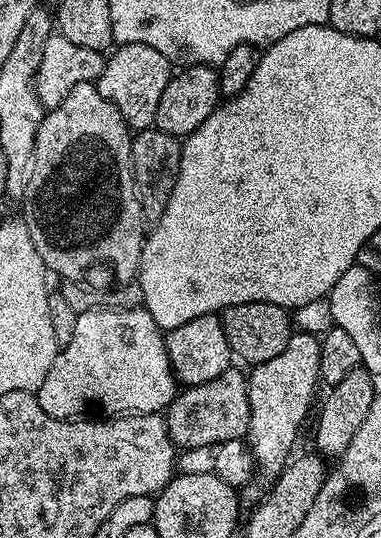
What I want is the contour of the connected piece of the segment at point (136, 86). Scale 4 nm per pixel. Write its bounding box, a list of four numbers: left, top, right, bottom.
[98,44,173,131]

